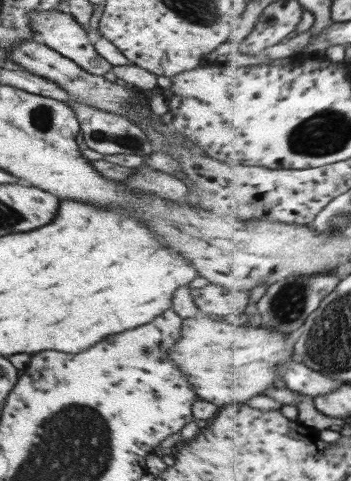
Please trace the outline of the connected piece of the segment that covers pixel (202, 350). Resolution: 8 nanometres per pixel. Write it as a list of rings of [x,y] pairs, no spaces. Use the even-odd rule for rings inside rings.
[[[204,314],[181,321],[181,336],[170,348],[168,357],[181,372],[185,373],[193,392],[217,407],[231,402],[251,402],[251,398],[274,388],[277,380],[283,380],[280,366],[290,362],[295,349],[287,349],[289,336],[251,322],[232,324],[225,319],[216,319]]]

